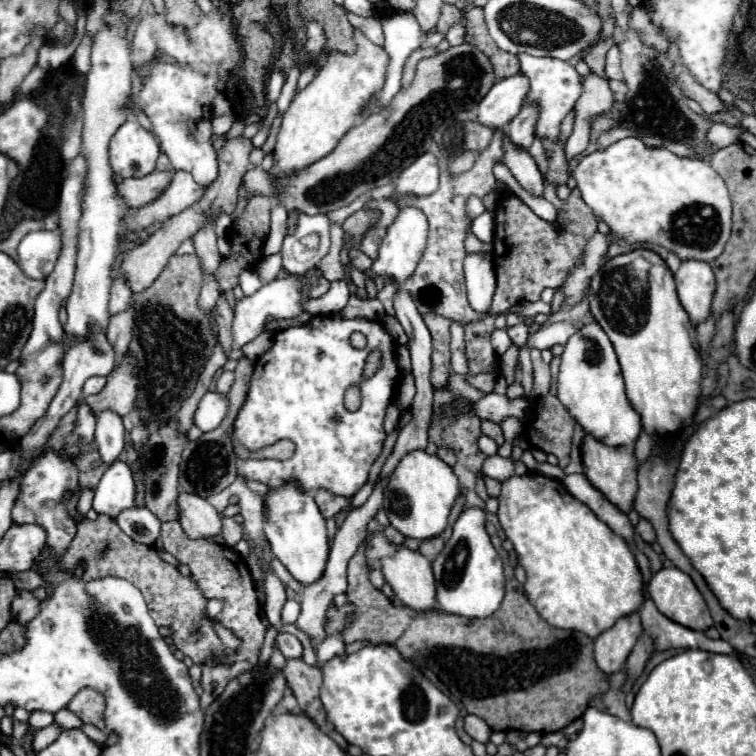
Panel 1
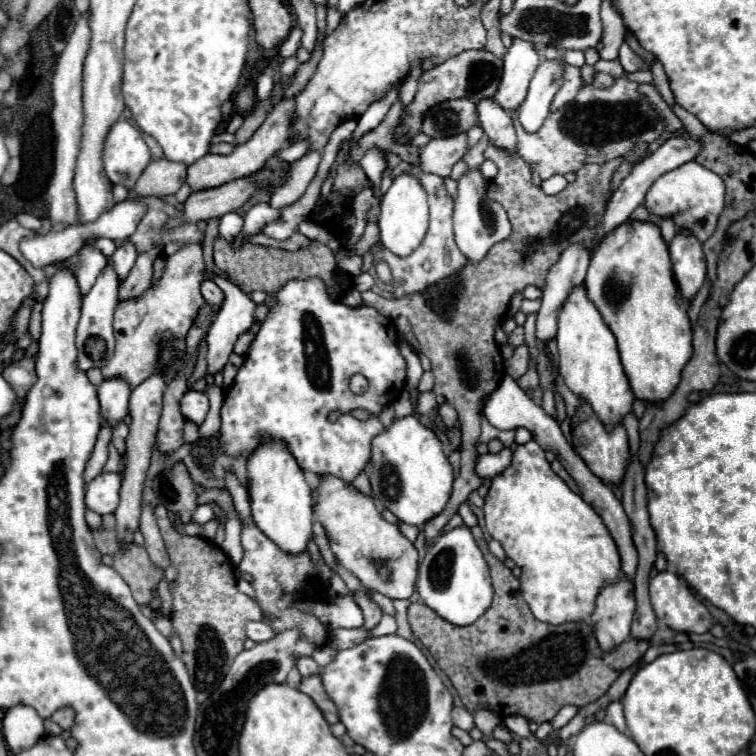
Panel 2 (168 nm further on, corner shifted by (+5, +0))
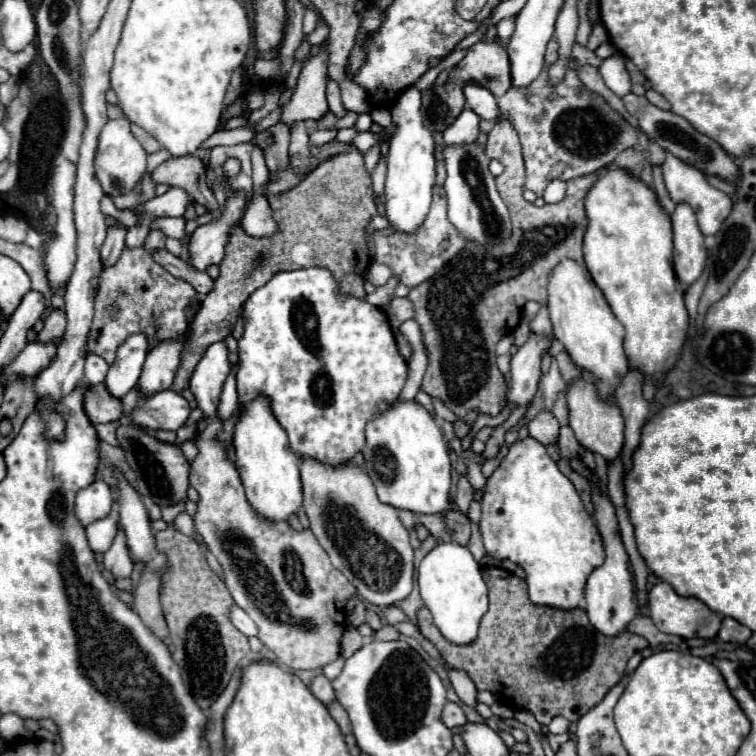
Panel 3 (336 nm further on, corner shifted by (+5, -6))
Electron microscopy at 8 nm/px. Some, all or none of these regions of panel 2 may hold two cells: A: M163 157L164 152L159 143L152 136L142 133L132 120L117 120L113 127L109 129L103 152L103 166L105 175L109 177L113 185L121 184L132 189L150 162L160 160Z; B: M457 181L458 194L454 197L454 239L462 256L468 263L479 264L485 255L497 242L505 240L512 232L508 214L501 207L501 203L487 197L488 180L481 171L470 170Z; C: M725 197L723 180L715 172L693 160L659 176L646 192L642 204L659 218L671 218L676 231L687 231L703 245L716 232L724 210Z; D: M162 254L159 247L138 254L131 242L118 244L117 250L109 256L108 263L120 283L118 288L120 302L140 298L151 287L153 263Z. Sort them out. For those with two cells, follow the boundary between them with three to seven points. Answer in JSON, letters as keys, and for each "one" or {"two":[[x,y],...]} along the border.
{"A":{"two":[[142,133],[141,135],[149,150],[151,160]]},"B":"one","C":"one","D":{"two":[[138,254],[128,274],[120,283]]}}

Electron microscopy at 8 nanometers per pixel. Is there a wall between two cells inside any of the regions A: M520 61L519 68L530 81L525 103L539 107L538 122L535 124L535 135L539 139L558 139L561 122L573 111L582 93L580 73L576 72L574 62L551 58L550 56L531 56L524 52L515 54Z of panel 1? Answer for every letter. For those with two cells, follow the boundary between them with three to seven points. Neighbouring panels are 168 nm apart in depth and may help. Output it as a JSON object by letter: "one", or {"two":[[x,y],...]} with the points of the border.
{"A":"one"}

